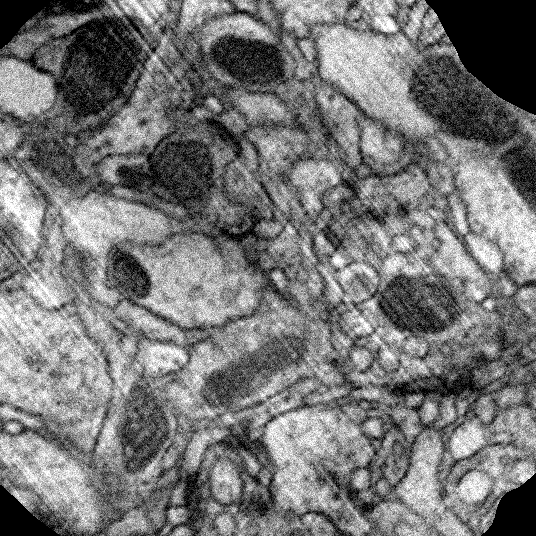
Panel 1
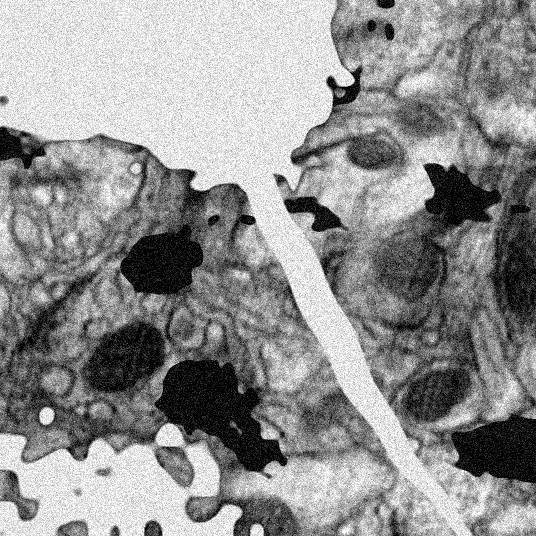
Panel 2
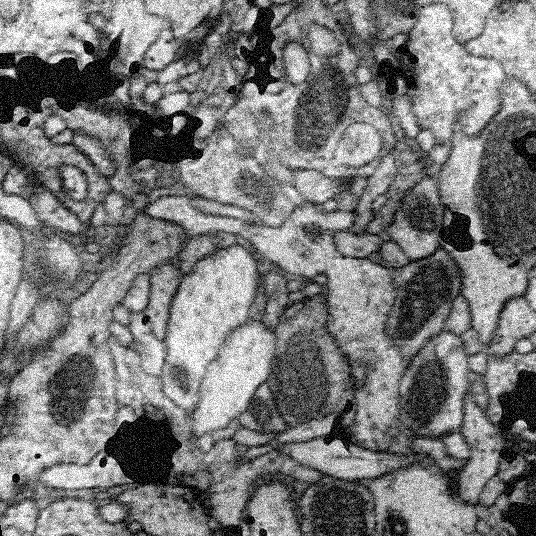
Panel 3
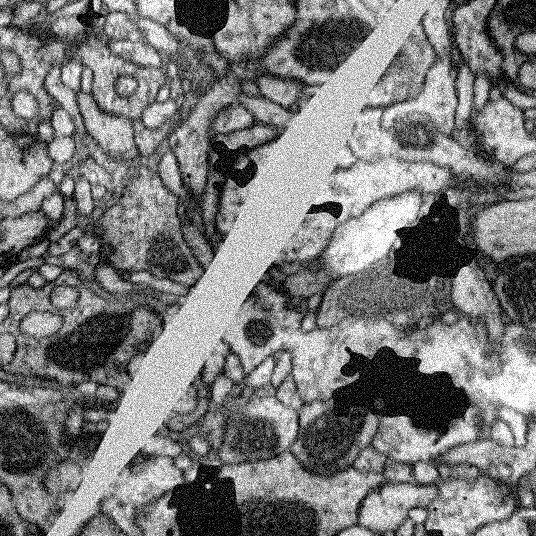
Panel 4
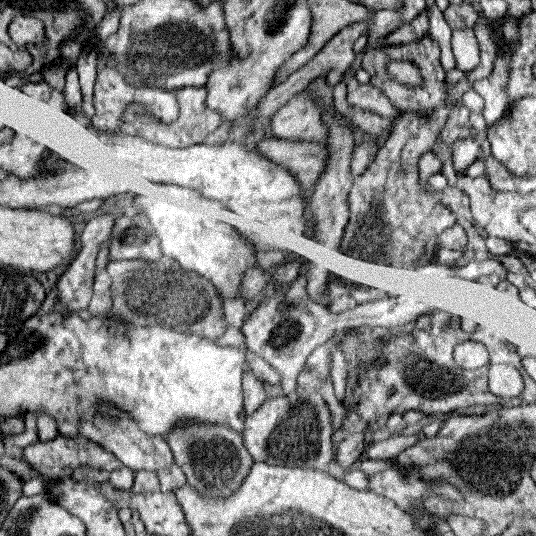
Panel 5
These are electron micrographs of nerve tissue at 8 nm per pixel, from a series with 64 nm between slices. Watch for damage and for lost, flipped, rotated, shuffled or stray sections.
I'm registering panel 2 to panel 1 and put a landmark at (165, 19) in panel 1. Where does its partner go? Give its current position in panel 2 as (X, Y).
(523, 363)

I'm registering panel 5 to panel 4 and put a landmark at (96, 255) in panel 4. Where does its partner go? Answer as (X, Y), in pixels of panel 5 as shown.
(433, 251)

